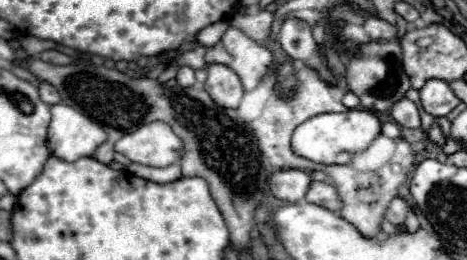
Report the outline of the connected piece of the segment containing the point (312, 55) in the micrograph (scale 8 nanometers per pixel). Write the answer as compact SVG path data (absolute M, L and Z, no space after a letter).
M290 19L290 21L284 21L280 33L278 33L278 39L282 43L282 49L298 63L306 63L306 65L314 65L314 69L318 69L320 77L324 81L330 81L332 85L336 83L332 73L322 65L320 61L320 55L318 55L318 45L312 37L312 29L304 23L304 21L298 21L298 19Z

